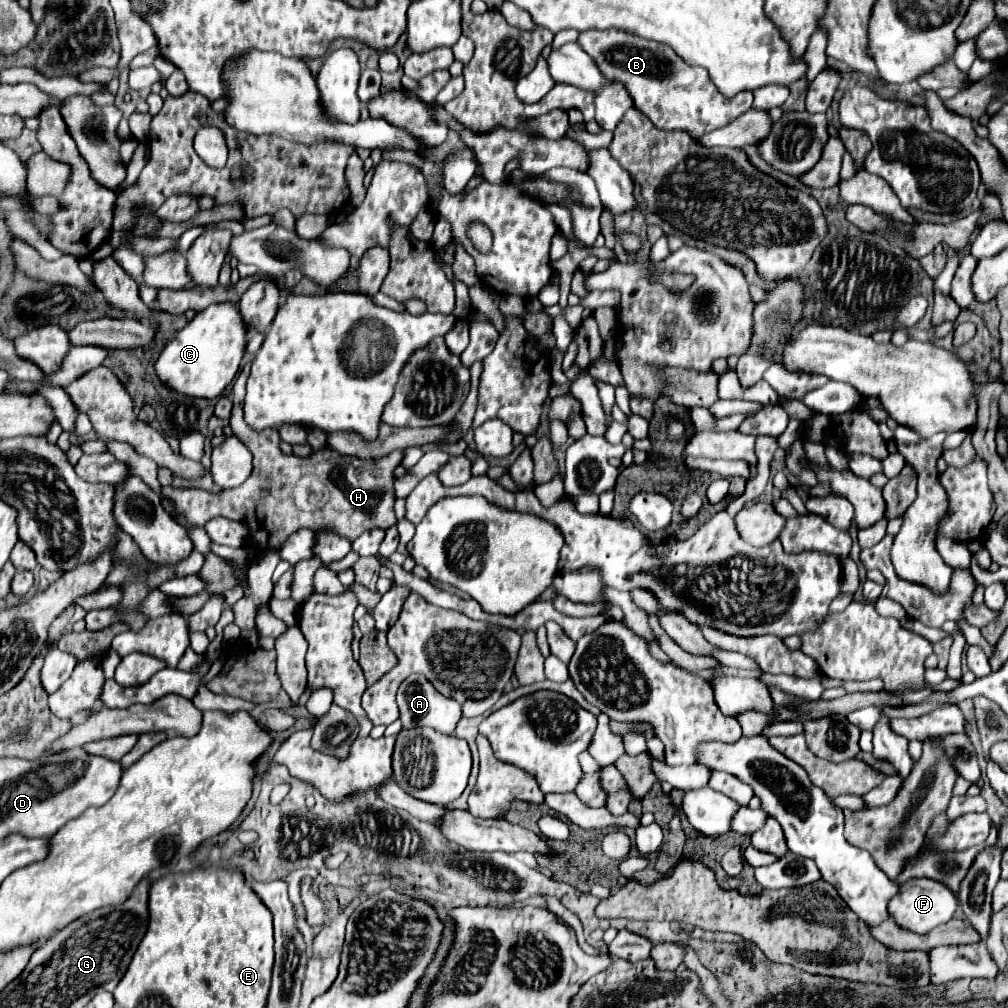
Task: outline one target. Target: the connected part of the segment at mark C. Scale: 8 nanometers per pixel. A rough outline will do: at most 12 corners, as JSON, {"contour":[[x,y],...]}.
{"contour":[[213,304],[155,360],[161,384],[217,398],[245,354],[235,304]]}

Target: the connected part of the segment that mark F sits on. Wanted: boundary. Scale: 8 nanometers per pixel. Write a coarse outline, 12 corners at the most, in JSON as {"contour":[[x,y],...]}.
{"contour":[[911,878],[889,902],[899,926],[927,934],[957,906],[941,882]]}

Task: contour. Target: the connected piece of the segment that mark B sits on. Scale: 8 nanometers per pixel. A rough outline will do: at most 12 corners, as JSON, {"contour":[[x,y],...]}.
{"contour":[[623,30],[577,42],[657,128],[701,138],[753,106]]}

